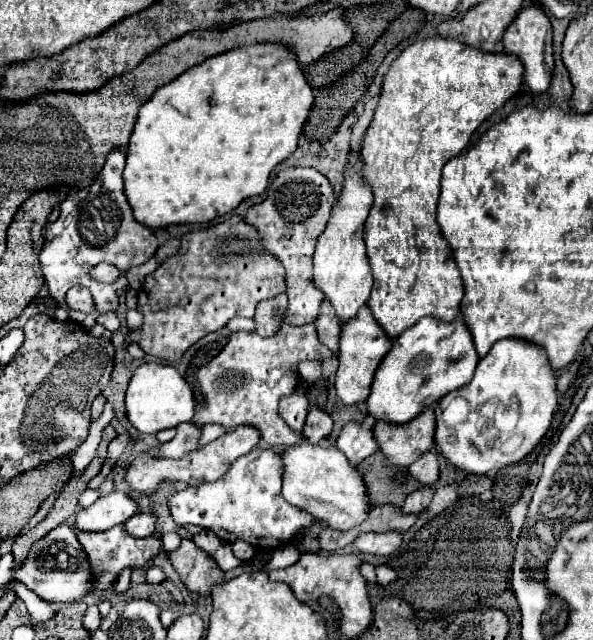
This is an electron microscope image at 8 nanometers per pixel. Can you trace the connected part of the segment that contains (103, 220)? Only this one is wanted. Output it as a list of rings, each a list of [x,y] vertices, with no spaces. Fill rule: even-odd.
[[[114,149],[94,179],[94,183],[86,189],[80,189],[78,193],[66,197],[60,203],[60,217],[54,223],[46,225],[44,233],[44,245],[40,251],[40,267],[44,273],[44,281],[48,285],[50,297],[56,299],[56,303],[64,309],[66,305],[66,291],[74,285],[84,285],[90,289],[96,311],[92,315],[76,315],[76,311],[70,311],[72,321],[82,325],[84,329],[90,329],[100,313],[116,313],[118,309],[118,295],[116,291],[120,287],[126,287],[126,271],[146,263],[150,257],[154,257],[158,249],[158,239],[152,235],[152,231],[140,223],[134,221],[132,209],[126,201],[124,187],[122,187],[122,169],[126,165],[126,155],[122,149]],[[98,263],[110,263],[120,269],[120,277],[116,283],[98,283],[90,277],[92,267]]]

